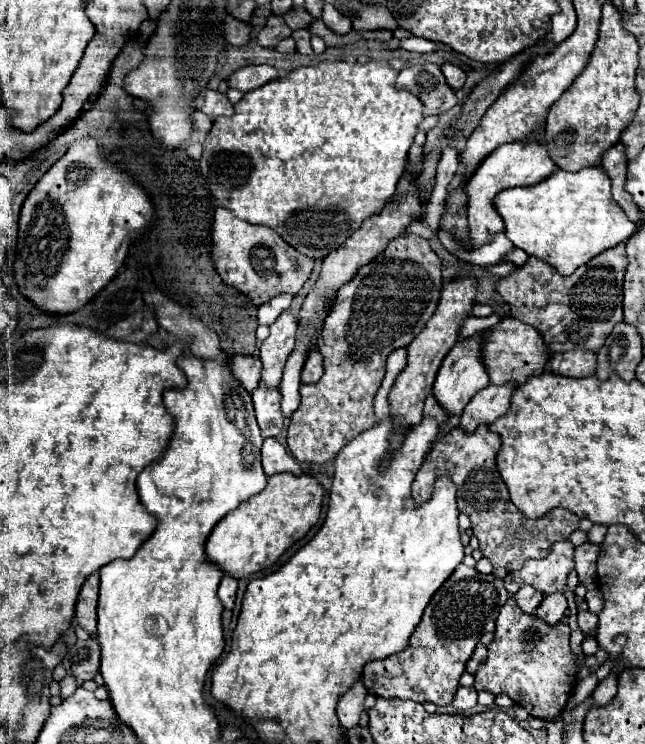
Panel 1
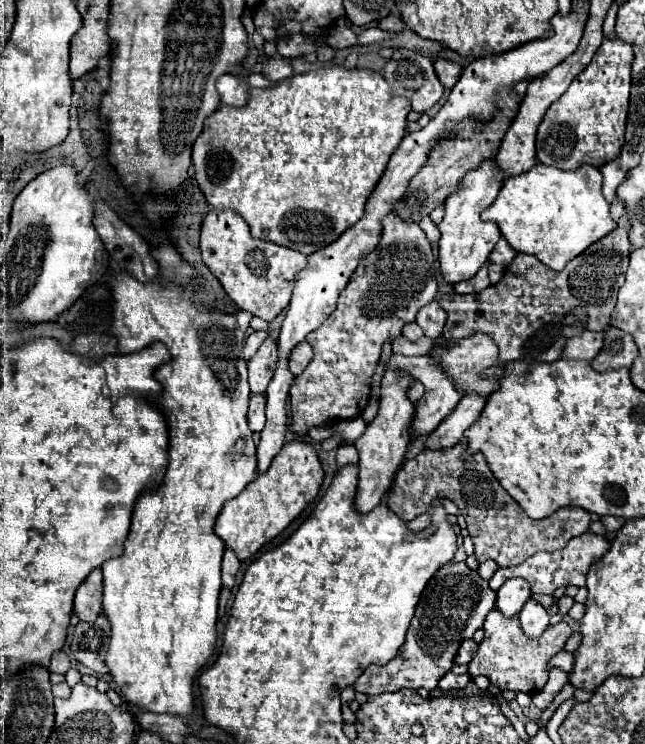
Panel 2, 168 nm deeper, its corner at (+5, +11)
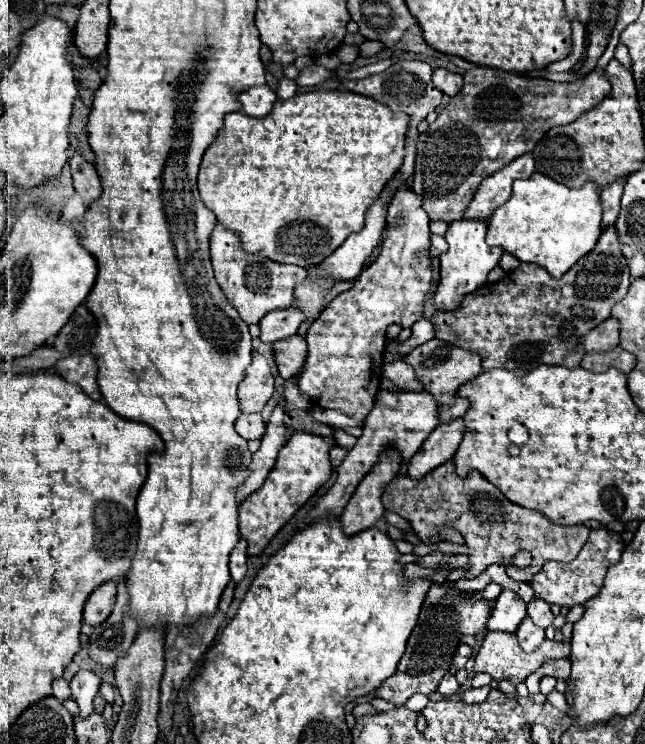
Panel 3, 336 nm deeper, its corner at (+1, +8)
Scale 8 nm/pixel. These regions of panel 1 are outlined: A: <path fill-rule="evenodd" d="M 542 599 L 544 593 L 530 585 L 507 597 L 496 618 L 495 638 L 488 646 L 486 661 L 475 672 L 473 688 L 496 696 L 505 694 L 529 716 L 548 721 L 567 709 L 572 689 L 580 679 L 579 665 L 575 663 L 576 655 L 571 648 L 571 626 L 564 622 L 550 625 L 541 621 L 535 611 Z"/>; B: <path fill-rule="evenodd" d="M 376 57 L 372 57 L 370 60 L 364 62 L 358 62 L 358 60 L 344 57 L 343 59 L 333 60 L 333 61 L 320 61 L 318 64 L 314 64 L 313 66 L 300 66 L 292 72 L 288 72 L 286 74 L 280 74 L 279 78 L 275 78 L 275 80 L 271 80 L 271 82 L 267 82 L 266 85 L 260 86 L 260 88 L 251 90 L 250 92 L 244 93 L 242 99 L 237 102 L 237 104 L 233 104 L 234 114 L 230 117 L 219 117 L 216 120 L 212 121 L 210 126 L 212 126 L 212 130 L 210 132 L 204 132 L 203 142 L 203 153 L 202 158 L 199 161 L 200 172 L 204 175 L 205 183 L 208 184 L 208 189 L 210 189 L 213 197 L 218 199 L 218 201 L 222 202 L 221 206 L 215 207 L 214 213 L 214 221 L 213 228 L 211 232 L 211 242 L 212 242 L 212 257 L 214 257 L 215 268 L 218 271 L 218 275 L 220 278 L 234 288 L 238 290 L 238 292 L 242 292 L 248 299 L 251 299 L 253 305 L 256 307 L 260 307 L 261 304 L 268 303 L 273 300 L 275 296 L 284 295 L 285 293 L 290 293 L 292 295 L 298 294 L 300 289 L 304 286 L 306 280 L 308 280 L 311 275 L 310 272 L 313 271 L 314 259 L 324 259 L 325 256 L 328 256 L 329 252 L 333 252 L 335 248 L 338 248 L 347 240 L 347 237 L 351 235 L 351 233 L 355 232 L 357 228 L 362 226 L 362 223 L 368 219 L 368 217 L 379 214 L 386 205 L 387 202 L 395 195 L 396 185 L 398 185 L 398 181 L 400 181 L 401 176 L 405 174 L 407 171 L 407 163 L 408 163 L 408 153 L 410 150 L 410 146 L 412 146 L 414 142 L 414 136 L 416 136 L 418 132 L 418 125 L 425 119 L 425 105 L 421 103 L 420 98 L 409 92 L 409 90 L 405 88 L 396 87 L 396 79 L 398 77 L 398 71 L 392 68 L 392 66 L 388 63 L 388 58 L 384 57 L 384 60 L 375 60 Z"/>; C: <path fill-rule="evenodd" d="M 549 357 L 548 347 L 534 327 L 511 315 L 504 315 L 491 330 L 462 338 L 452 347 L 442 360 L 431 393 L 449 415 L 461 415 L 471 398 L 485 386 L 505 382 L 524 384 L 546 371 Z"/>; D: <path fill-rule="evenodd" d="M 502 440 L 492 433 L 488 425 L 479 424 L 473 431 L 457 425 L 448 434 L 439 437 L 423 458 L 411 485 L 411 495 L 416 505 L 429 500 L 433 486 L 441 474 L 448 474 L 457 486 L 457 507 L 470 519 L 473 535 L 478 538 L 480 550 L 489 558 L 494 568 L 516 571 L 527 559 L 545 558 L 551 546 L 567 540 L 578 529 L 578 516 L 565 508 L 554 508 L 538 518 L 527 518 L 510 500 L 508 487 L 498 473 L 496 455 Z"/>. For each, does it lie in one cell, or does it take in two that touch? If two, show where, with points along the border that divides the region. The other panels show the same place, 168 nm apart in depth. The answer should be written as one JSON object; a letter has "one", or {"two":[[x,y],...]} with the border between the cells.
{"A":{"two":[[512,595],[515,603],[523,611],[534,613]]},"B":{"two":[[221,205],[241,219],[268,225],[297,251],[313,259]]},"C":{"two":[[490,330],[483,339],[483,361],[486,366],[487,376],[491,382]]},"D":"one"}

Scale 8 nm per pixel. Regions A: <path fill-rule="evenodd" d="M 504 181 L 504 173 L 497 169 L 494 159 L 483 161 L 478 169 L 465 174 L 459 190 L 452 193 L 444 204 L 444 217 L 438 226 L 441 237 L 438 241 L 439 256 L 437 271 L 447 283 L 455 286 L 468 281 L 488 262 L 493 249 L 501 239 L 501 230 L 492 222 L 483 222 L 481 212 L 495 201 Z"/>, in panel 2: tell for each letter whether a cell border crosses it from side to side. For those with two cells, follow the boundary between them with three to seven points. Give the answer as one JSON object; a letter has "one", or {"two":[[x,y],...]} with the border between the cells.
{"A":"one"}

